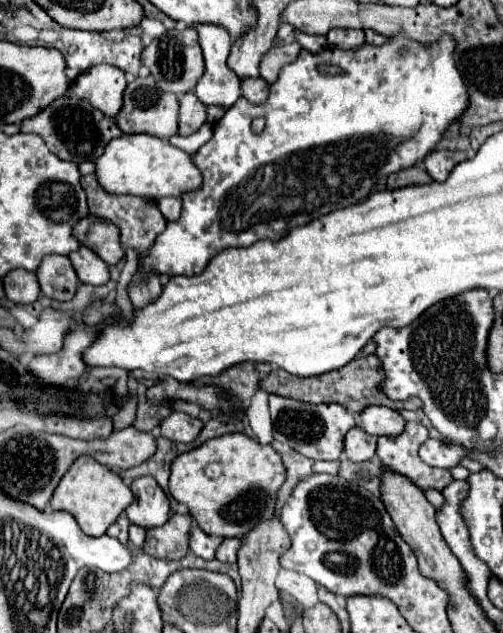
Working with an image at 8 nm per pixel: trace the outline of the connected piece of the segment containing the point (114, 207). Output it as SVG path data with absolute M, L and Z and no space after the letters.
M84 175L80 179L80 183L82 183L82 189L86 191L86 197L88 197L90 215L112 221L120 229L120 245L122 245L122 249L130 247L130 249L134 249L138 253L138 259L142 259L148 253L148 249L152 247L152 243L156 241L156 237L164 231L166 223L168 223L164 219L164 215L160 213L160 209L156 205L156 199L152 199L152 197L132 197L132 195L124 195L124 197L108 195L98 185L96 175Z

